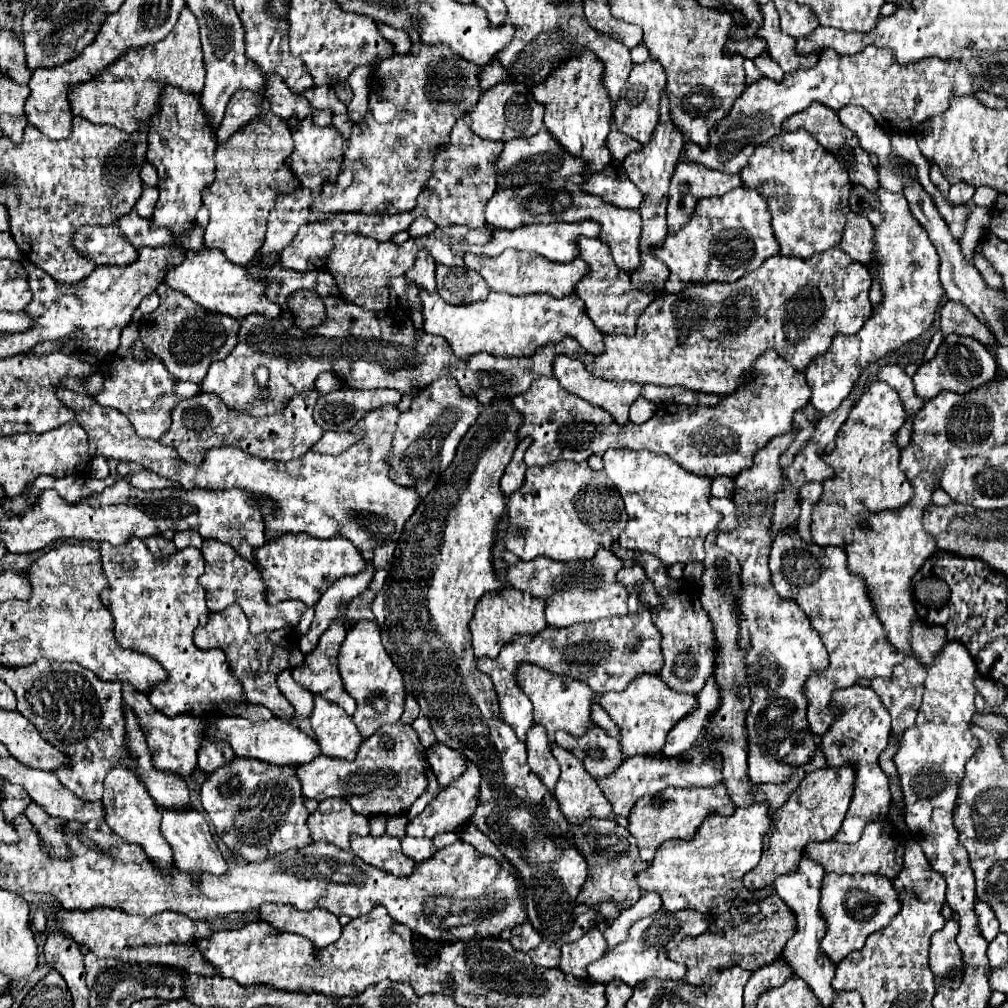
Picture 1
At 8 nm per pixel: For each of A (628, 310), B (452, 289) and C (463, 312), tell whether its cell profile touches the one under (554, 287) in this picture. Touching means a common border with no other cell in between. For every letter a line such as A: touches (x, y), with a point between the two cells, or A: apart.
A: touches (584, 274)
B: touches (474, 271)
C: touches (532, 294)

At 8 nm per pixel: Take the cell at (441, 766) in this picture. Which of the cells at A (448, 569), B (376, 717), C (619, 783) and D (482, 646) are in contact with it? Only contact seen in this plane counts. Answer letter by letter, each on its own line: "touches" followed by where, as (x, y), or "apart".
A: touches (453, 748)
B: apart
C: apart
D: apart

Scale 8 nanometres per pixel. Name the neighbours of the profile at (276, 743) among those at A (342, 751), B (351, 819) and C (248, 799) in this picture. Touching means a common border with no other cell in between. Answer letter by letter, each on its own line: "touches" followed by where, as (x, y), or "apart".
A: touches (318, 744)
B: apart
C: touches (263, 761)

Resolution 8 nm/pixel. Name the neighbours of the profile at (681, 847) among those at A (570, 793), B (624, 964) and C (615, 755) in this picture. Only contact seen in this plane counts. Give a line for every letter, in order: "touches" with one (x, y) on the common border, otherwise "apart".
A: apart
B: touches (685, 909)
C: apart

